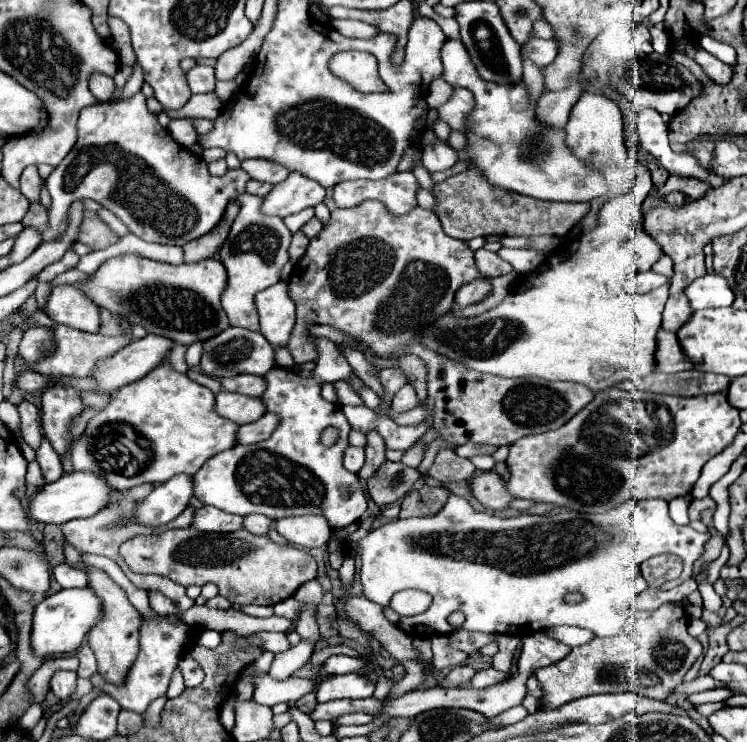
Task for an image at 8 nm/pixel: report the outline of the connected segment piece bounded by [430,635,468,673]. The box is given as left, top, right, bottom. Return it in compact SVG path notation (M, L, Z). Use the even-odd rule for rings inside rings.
M440 635L440 637L432 639L432 653L434 653L434 659L430 663L430 669L434 669L436 673L440 673L442 669L450 669L450 667L462 665L466 661L466 657L468 657L466 653L452 649L448 645L448 637L446 635Z

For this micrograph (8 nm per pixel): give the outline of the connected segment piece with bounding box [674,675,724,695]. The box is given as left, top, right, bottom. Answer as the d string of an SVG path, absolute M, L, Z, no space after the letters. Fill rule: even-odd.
M709 675L701 676L698 679L691 682L684 682L676 688L674 694L694 694L697 692L723 688L722 683L718 683L715 679L712 679Z

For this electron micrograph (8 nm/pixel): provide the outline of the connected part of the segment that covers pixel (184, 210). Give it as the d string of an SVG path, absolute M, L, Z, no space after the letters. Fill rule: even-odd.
M142 93L130 99L96 103L80 111L78 143L50 173L46 187L52 195L50 229L44 241L56 239L68 225L68 207L78 199L94 199L112 211L136 237L160 245L186 245L208 233L224 215L228 201L244 193L248 173L226 171L222 177L208 173L202 157L188 153L172 141L148 111Z

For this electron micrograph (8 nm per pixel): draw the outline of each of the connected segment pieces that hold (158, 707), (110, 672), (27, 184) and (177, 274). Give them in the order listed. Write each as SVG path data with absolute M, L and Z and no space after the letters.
M158 697L158 699L154 699L150 705L148 705L148 709L146 709L146 713L144 713L144 721L148 723L148 725L156 725L158 723L158 719L160 719L160 711L164 709L164 703L166 703L166 697Z
M64 541L64 557L66 557L66 563L72 565L74 569L82 569L86 575L88 575L88 587L96 593L96 597L102 601L102 617L98 619L98 623L90 629L88 633L88 643L98 659L98 673L106 677L106 681L112 681L112 683L118 683L126 669L132 665L132 659L136 659L136 653L138 653L138 637L140 637L140 613L138 609L128 601L126 593L108 577L106 571L98 569L98 567L92 567L92 565L86 565L82 561L82 551L72 547L72 543Z
M28 166L20 177L20 191L29 200L35 203L40 200L40 191L44 181L40 181L40 175L36 166Z
M126 253L104 261L96 273L76 287L100 309L108 309L126 323L142 325L152 335L190 345L194 341L206 341L228 327L228 317L220 307L224 285L226 269L218 259L170 265L136 253Z

